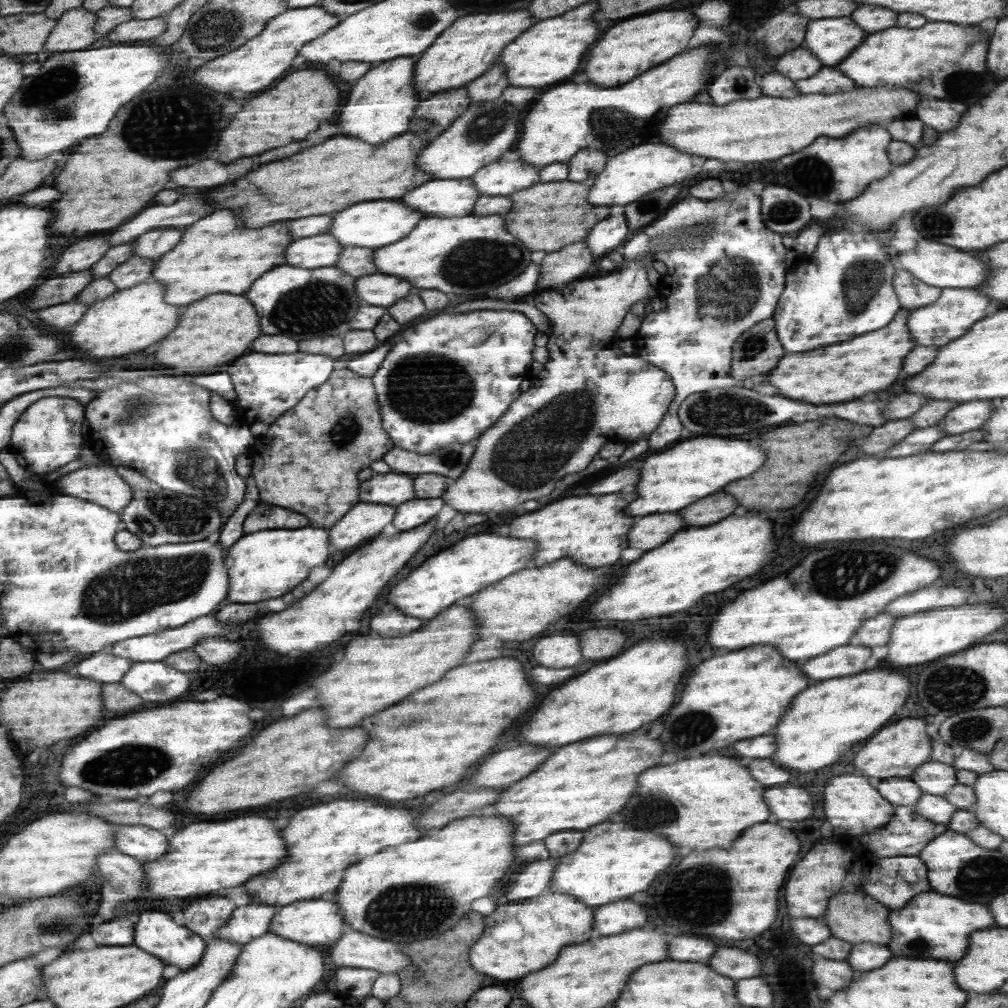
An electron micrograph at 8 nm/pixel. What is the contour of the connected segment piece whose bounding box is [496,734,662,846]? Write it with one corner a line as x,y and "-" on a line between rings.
598,736
558,748
526,778
502,792
496,816
510,816
518,828
518,846
540,842
560,830
586,830
620,812
636,788
636,776
662,756
658,740
640,736

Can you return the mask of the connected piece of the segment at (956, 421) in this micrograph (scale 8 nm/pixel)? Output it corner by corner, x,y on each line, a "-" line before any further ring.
982,400
960,403
951,408
936,425
948,435
962,434
972,428
980,428
988,420
990,408
992,408
990,402
982,402

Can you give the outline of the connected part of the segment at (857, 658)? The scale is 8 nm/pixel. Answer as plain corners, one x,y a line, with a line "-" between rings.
870,647
834,648
834,652
826,652
826,656
816,656
814,660
806,660
802,664
802,668
806,668
806,676
810,676
810,680
850,676
850,674
862,672
866,668
866,660
870,656
872,656

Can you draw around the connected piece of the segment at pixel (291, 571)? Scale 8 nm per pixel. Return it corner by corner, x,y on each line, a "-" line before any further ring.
306,526
296,530
257,530
245,534
238,544
226,549
230,556
230,580
234,580
234,588
230,588
230,602
254,604
260,600
278,598
294,586
305,582
314,566
324,564
331,556
329,545
331,537
324,528

